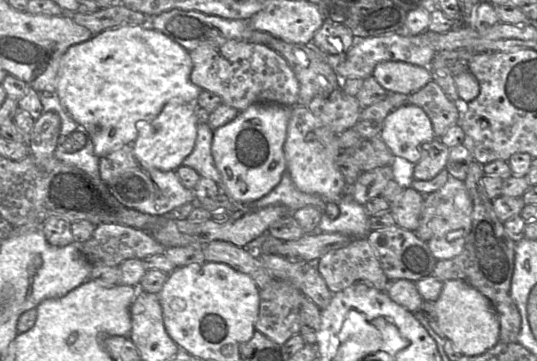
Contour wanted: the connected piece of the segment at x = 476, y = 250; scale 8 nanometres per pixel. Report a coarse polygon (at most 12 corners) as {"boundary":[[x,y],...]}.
{"boundary":[[483,165],[464,183],[473,202],[462,252],[432,275],[477,289],[499,319],[499,341],[517,343],[510,295],[516,239],[484,190]]}

